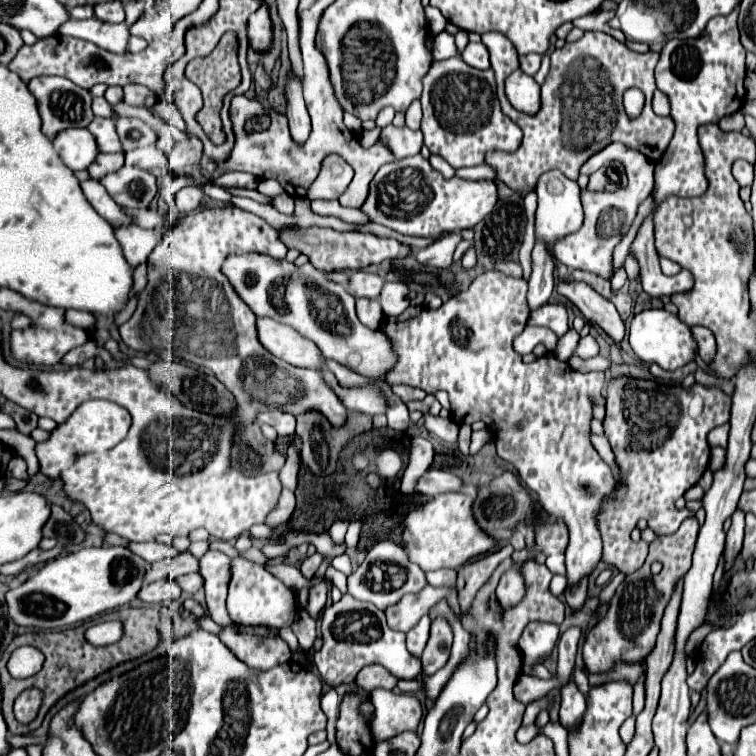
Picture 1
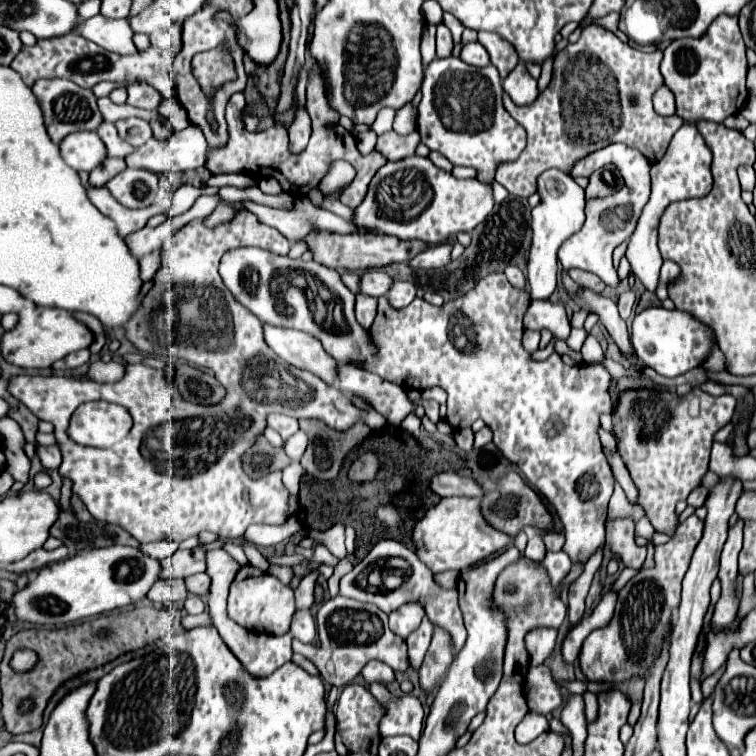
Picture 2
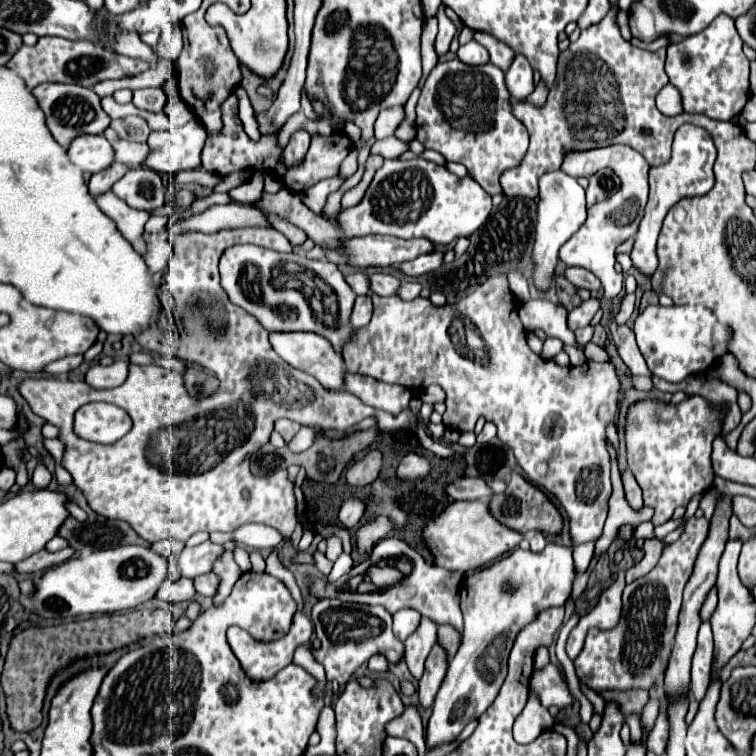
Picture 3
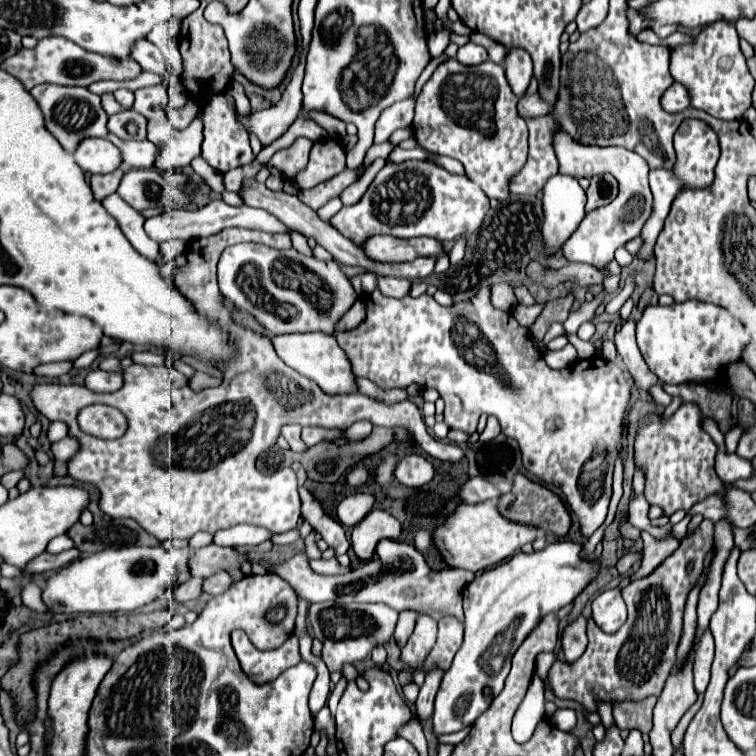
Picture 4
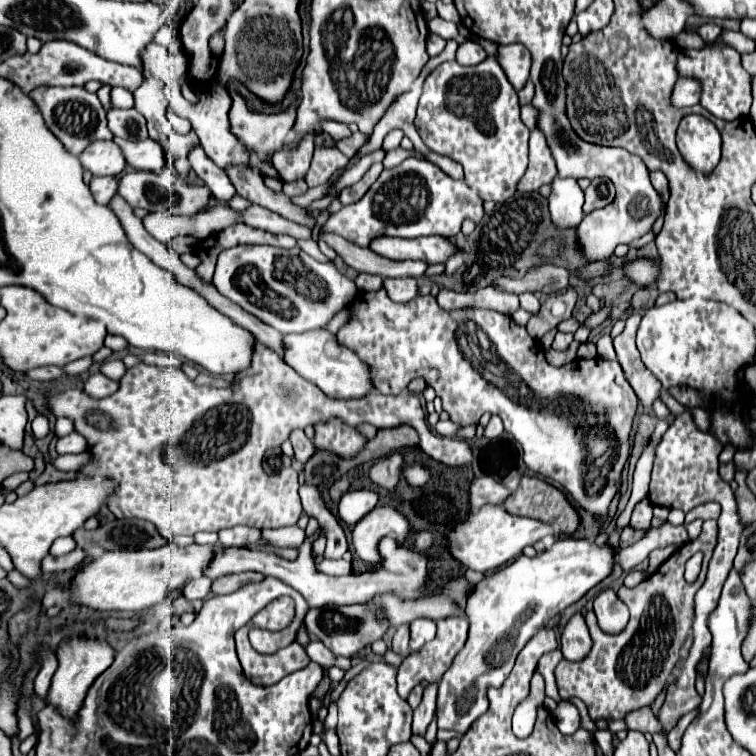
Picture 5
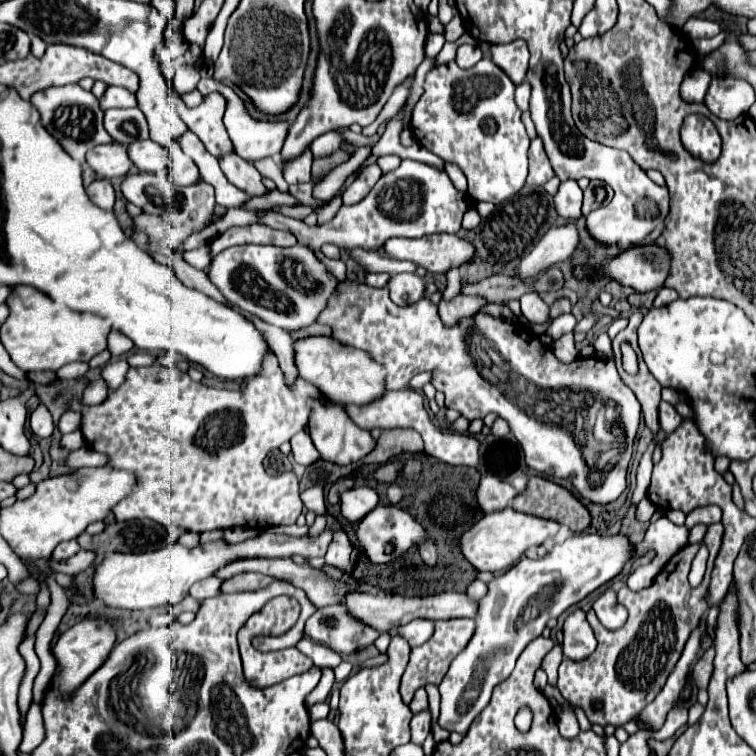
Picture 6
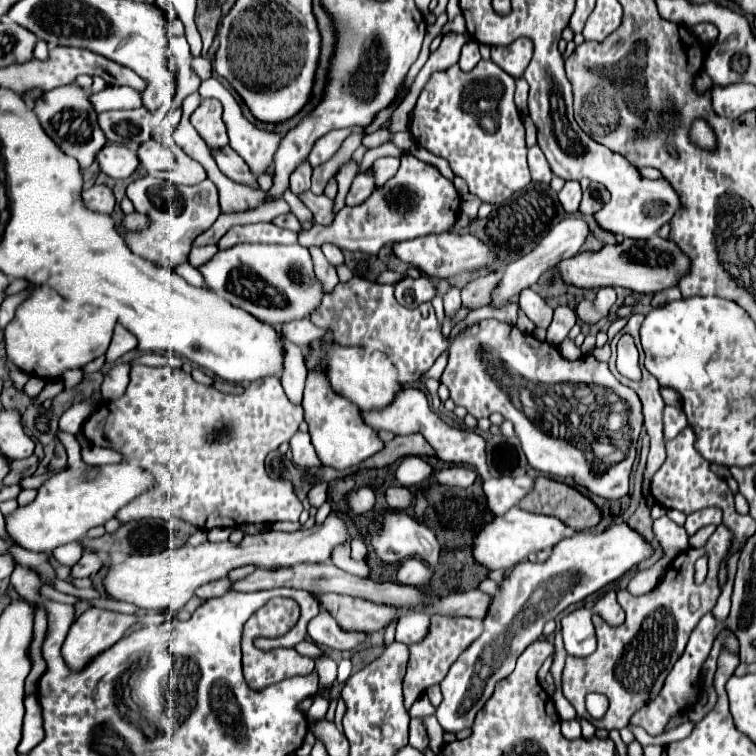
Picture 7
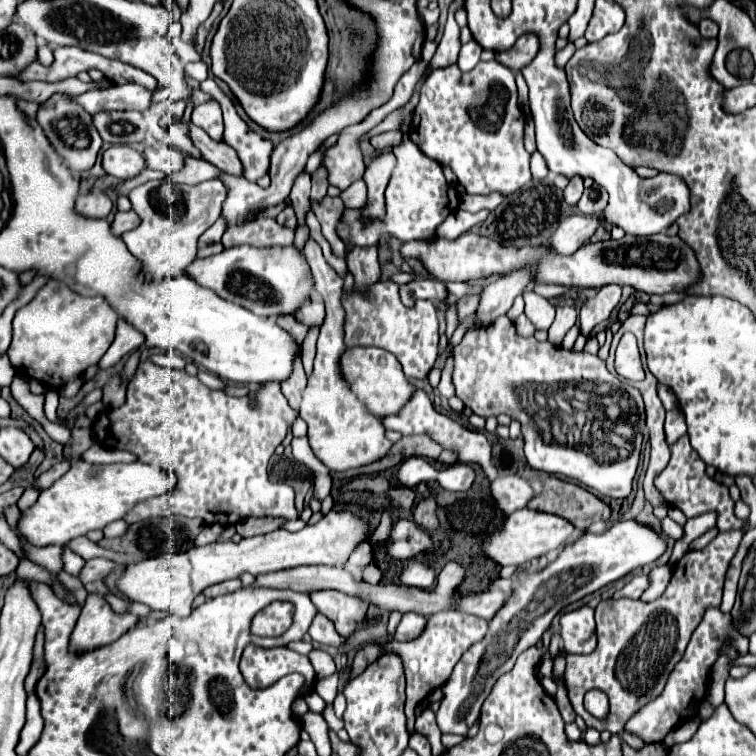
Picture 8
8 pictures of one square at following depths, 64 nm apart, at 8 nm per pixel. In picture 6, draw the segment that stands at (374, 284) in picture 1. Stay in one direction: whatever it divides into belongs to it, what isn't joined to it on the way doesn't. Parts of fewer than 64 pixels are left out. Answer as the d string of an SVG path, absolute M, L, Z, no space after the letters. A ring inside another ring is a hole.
M396 274L388 282L388 288L390 288L390 298L400 306L408 306L412 302L426 298L426 284L416 274Z

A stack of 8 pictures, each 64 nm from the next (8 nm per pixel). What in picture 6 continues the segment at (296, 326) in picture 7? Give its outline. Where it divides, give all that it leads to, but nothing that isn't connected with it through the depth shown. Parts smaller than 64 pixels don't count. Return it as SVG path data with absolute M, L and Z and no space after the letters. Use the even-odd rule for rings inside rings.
M314 323L311 326L302 328L296 332L292 331L288 334L290 334L290 338L292 338L292 340L297 340L310 336L331 336L332 330L328 325L319 325Z

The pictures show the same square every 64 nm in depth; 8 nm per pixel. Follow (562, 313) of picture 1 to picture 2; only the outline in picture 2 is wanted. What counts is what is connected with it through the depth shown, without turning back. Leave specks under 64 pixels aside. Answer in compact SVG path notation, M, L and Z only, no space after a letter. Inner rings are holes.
M538 300L530 302L526 314L524 314L524 326L528 330L550 330L552 336L566 340L570 336L570 324L566 310L560 302L550 300Z

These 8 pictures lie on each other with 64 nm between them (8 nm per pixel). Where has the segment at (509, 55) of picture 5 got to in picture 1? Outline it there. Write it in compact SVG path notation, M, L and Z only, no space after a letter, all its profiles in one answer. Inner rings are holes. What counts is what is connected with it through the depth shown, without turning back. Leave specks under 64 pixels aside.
M520 68L506 78L506 96L516 110L534 114L540 108L540 86Z

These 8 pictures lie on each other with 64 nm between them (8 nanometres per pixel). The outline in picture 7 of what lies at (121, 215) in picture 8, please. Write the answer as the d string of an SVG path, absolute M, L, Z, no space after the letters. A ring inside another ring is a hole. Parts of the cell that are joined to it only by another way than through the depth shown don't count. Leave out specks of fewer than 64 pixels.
M138 212L122 216L122 226L126 230L142 230L142 226L146 226L146 222L148 222L148 218L146 216L142 218L142 214L138 214Z

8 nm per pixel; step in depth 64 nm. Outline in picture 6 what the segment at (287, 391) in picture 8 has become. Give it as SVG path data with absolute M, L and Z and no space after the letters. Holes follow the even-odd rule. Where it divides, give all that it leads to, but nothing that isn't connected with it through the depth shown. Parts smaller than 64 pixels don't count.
M242 312L242 314L246 318L250 318L254 322L254 326L258 326L258 330L266 336L270 348L274 350L274 354L280 362L280 370L286 378L286 384L292 386L300 378L300 374L298 374L298 366L294 362L294 340L290 338L290 334L286 330L282 330L278 326L270 326L270 324L266 324L266 322L262 322L262 320L246 314L246 312Z

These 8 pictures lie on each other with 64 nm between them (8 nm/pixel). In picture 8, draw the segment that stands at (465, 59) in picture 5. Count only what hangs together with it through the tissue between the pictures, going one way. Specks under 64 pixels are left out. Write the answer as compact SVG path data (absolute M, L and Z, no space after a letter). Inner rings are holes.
M470 40L468 44L462 44L460 54L458 54L458 62L456 62L458 68L460 68L462 72L472 70L472 68L480 62L480 54L482 54L482 48L478 46L478 42Z

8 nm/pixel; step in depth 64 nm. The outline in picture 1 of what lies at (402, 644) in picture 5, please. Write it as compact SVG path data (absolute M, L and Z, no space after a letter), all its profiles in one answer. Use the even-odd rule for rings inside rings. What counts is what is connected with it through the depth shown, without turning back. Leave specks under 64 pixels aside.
M426 586L420 594L408 594L404 596L398 604L390 606L386 610L388 616L388 626L392 630L404 632L410 630L414 624L420 622L420 618L424 614L428 614L428 610L442 598L448 598L448 604L454 608L456 614L460 614L458 608L458 600L456 600L456 590L454 588L434 588L434 586Z

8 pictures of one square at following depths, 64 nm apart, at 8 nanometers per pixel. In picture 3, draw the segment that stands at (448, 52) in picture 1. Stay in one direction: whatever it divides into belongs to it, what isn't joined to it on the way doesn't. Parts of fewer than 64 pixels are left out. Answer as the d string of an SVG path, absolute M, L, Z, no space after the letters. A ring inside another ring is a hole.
M440 4L436 18L440 22L440 28L438 28L438 36L436 36L436 42L434 42L434 50L436 50L438 56L442 56L442 54L448 52L450 42L452 42L452 38L458 32L458 26L446 16L446 6L444 4Z

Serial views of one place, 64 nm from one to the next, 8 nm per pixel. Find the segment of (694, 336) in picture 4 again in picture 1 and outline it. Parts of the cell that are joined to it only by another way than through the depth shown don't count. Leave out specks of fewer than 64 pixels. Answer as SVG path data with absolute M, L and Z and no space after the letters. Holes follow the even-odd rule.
M644 310L632 318L630 324L630 346L636 352L636 356L646 364L658 364L666 372L674 372L688 362L696 360L698 354L698 342L692 336L692 330L686 322L678 318L678 314L666 312L666 310Z

